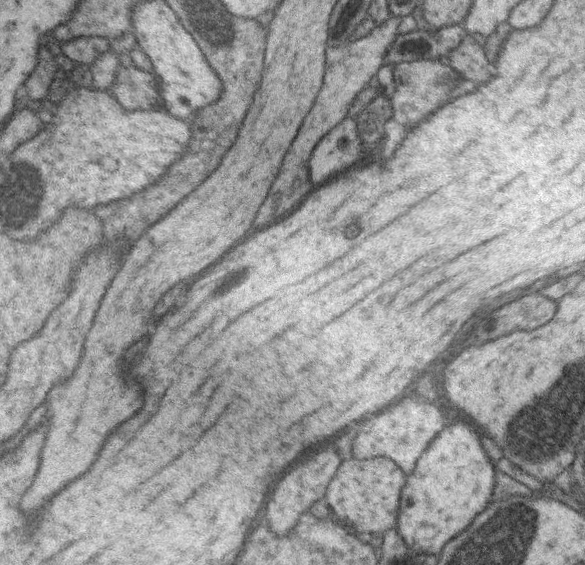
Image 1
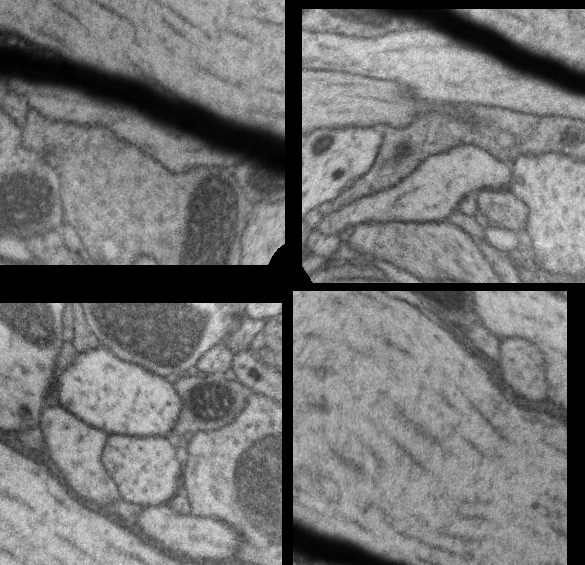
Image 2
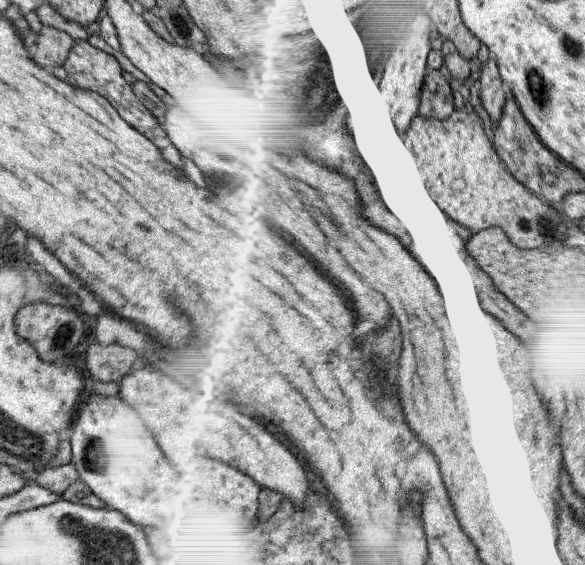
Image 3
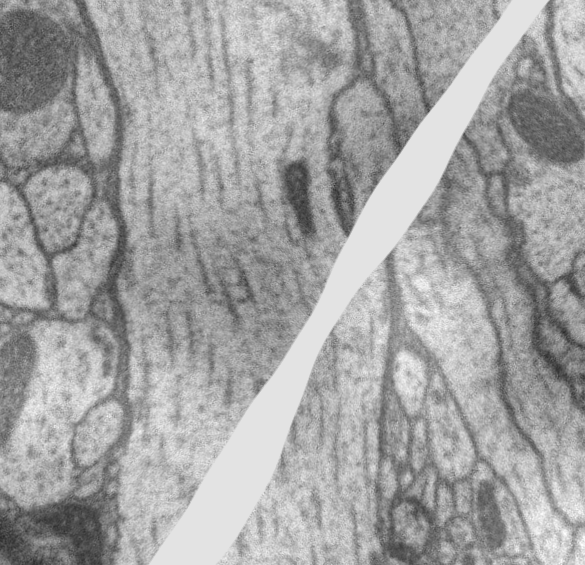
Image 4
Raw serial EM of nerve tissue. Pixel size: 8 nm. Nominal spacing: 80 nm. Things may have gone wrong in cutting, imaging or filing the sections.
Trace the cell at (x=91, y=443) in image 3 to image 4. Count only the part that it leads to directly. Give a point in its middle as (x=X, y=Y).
(x=11, y=269)

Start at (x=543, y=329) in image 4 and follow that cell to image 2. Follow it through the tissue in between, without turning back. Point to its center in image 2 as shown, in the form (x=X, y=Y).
(x=509, y=135)

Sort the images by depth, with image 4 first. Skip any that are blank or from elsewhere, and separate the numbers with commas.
4, 2, 1, 3

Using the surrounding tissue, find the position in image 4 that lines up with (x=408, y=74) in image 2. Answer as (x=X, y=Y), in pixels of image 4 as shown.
(x=512, y=428)

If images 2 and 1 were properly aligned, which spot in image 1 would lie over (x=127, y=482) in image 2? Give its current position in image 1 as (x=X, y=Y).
(x=359, y=475)

